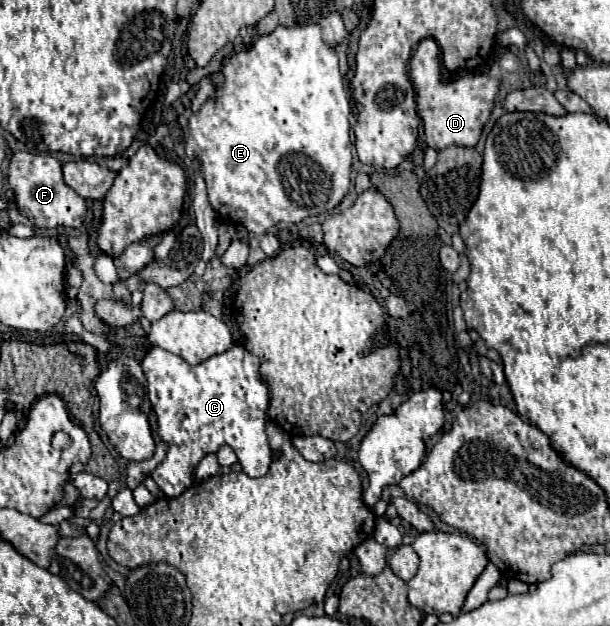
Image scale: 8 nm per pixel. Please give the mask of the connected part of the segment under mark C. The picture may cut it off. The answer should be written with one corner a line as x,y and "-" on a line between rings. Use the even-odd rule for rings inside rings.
233,345
229,351
213,355
199,365
189,365
179,355
173,355
159,347
151,347
145,353
143,371
149,381
151,409
157,415
159,437
167,445
165,459
149,475
167,497
179,497
179,493
183,493
191,485
191,475
199,465
199,461
209,453
217,453
221,445
229,445
235,451
243,471
249,477
263,477
269,471
269,465
273,461
273,451
269,447
265,433
269,389
261,379
259,365
261,365
259,357
247,353
243,345

